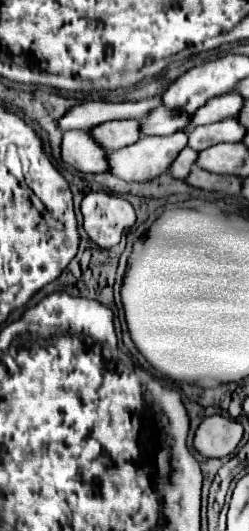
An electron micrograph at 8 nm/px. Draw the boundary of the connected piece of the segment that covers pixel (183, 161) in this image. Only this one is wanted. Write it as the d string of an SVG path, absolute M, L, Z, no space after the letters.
M186 146L184 150L180 150L180 152L178 152L178 156L176 156L176 158L174 158L174 162L170 164L168 172L170 172L174 178L184 180L184 178L186 178L186 174L190 172L190 168L194 166L194 156L198 156L198 152Z

